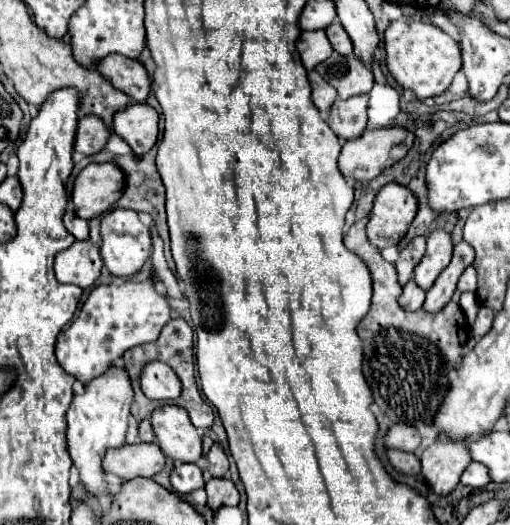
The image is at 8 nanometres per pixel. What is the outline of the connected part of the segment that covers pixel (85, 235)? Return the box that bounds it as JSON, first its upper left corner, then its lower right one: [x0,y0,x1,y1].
[63,207,89,239]

